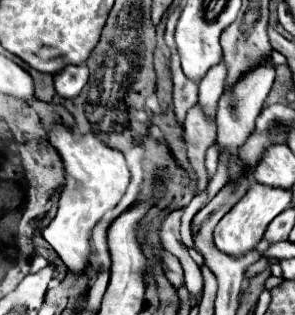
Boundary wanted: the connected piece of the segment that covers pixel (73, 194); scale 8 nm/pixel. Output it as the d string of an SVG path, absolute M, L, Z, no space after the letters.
M56 126L52 128L50 142L62 156L66 184L60 190L58 212L54 220L44 228L42 236L58 252L68 270L72 270L76 276L82 276L90 262L92 230L122 200L130 182L130 172L122 152L108 148L94 134L74 134L66 126Z

